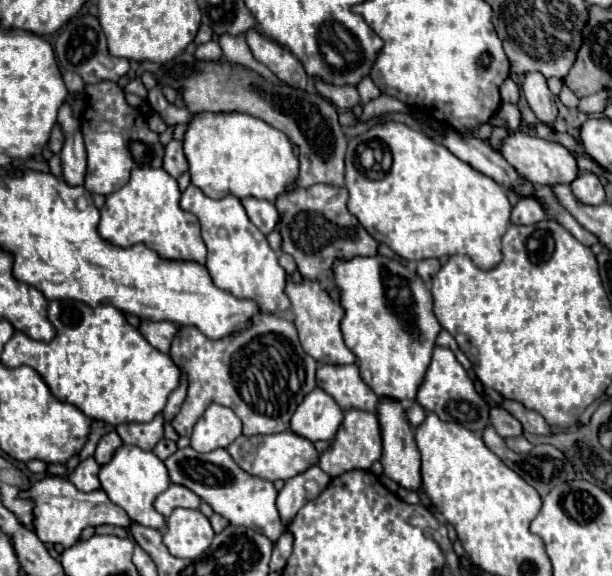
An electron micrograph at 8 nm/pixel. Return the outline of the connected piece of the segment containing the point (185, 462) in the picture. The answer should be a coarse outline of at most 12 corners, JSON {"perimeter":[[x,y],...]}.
{"perimeter":[[177,450],[171,482],[273,542],[285,530],[273,482],[227,450]]}

